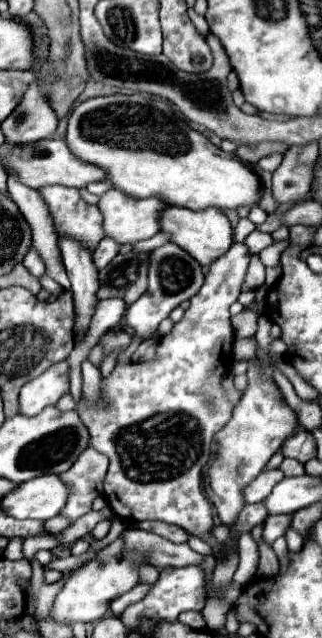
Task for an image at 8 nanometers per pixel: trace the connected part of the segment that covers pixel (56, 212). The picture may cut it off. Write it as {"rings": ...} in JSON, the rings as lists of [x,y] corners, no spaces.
{"rings":[[[54,185],[40,189],[40,193],[54,217],[56,233],[70,235],[82,241],[90,251],[94,251],[98,241],[102,241],[104,237],[100,209],[82,201],[78,189]]]}

